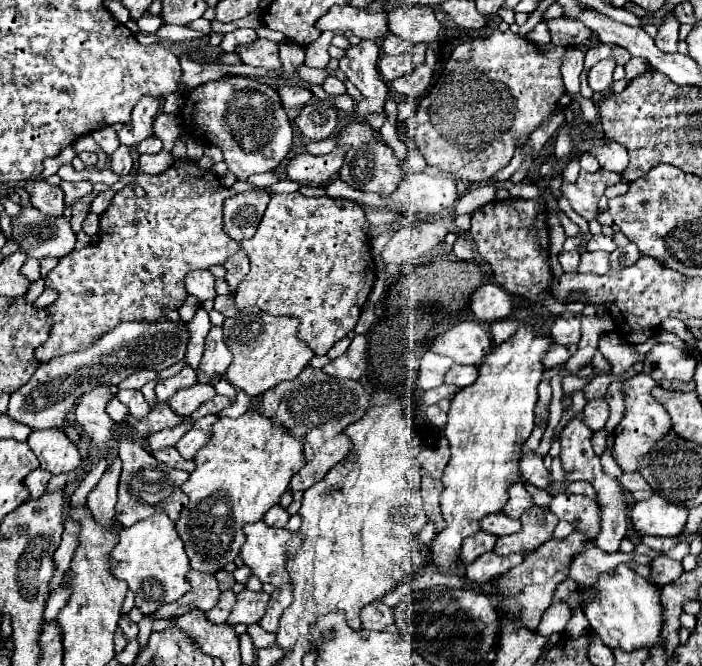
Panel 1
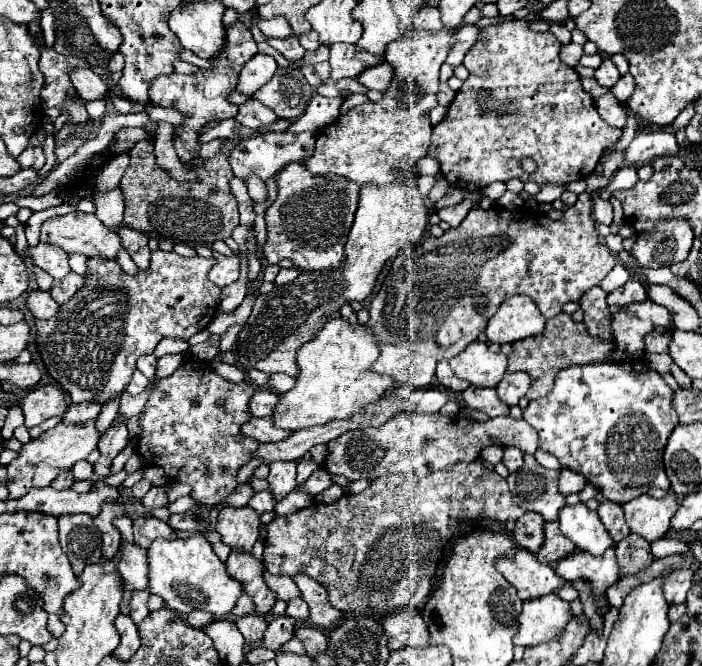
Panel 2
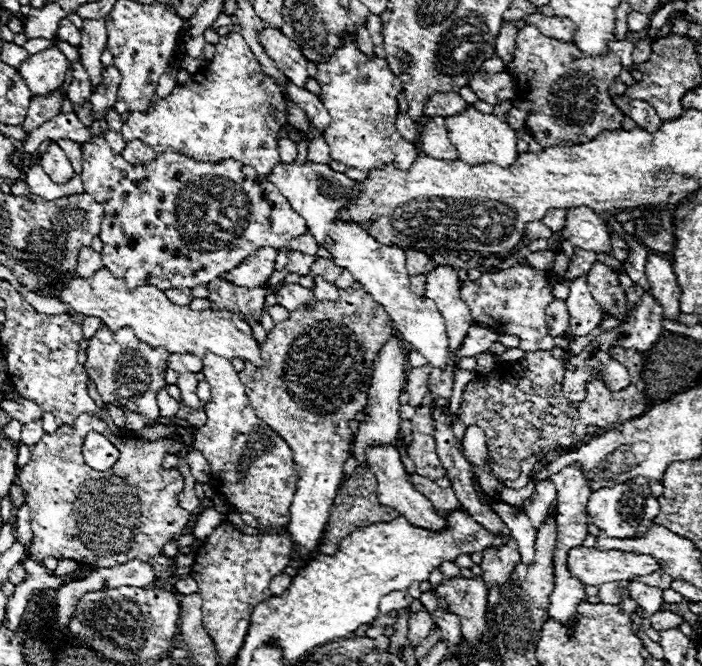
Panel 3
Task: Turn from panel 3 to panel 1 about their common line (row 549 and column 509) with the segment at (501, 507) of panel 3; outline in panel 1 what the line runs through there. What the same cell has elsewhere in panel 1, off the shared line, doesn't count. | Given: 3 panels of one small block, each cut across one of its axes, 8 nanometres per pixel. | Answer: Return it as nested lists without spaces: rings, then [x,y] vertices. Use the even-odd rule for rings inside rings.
[[[496,514],[496,516],[488,516],[488,520],[484,520],[484,528],[486,532],[492,532],[496,536],[506,536],[506,534],[514,534],[514,532],[520,532],[522,524],[520,520],[512,520],[508,518],[506,514]]]

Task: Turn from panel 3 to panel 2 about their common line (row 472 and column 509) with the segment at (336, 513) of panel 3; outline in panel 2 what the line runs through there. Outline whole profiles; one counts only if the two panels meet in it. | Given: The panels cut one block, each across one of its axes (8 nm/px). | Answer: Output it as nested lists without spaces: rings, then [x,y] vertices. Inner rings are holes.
[[[560,312],[560,316],[554,316],[546,320],[546,328],[540,336],[532,336],[528,340],[520,340],[512,344],[512,352],[508,354],[508,372],[526,372],[532,378],[532,386],[526,394],[528,400],[542,398],[552,390],[554,378],[560,370],[576,366],[576,364],[588,364],[588,362],[606,362],[608,354],[614,350],[614,342],[596,340],[588,334],[586,326],[582,322],[574,322],[570,314]]]

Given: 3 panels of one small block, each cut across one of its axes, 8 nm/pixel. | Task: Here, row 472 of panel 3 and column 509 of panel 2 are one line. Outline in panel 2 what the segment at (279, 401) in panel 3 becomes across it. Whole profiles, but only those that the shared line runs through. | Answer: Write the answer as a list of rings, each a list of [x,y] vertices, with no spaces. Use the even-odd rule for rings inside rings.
[[[518,294],[500,304],[498,312],[488,320],[486,336],[496,344],[516,342],[544,332],[544,324],[546,318],[540,314],[536,304],[528,296]]]

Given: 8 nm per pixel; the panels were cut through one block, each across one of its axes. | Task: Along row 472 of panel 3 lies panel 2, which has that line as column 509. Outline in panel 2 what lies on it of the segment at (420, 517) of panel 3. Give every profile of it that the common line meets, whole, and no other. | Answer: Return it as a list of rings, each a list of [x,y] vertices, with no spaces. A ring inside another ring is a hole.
[[[506,372],[500,384],[496,386],[498,396],[508,406],[516,406],[522,396],[526,396],[530,388],[530,376],[526,372]]]

